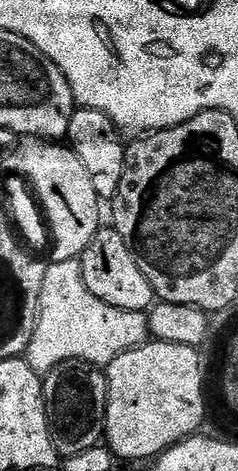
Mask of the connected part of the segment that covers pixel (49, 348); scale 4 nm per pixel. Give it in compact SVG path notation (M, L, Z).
M79 260L52 261L42 279L40 314L36 330L28 344L26 360L34 370L39 370L40 365L51 367L61 363L87 363L97 367L107 367L118 355L131 349L137 349L140 345L145 344L149 337L148 319L144 313L122 311L118 307L110 307L110 303L102 303L102 299L98 299L98 295L90 295L86 283L82 279L82 267Z

